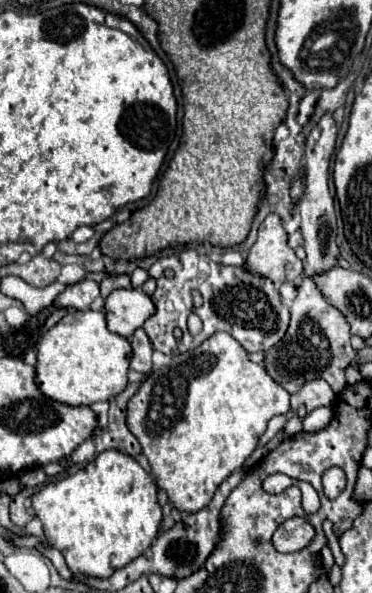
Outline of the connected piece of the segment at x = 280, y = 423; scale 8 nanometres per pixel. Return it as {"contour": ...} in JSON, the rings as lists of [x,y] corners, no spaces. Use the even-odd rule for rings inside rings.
{"contour":[[[274,416],[274,418],[268,422],[268,430],[260,436],[260,444],[262,444],[262,446],[268,444],[268,442],[270,442],[270,440],[284,428],[286,420],[288,420],[288,416]]]}

